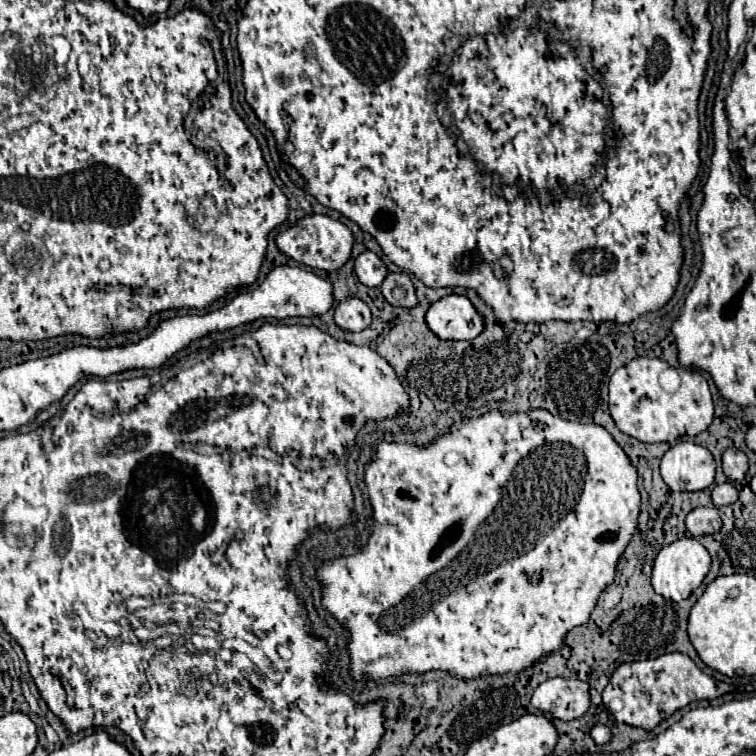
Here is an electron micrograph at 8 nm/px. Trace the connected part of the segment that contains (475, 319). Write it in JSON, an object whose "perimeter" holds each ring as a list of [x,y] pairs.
{"perimeter":[[[447,295],[435,301],[427,315],[427,327],[443,341],[473,339],[481,333],[481,317],[473,309],[471,301],[463,295]]]}

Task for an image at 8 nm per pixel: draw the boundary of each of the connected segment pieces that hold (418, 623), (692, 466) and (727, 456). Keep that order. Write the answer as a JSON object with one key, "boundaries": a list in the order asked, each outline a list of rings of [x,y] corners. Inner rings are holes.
{"boundaries":[[[[545,409],[511,415],[493,411],[477,419],[455,423],[449,435],[439,437],[433,445],[425,449],[407,443],[383,441],[375,447],[375,451],[375,461],[365,469],[365,483],[369,489],[369,501],[373,505],[375,519],[373,535],[369,537],[369,543],[361,553],[351,557],[339,557],[335,561],[325,561],[317,571],[319,581],[325,587],[323,605],[329,609],[329,613],[333,613],[351,629],[353,641],[349,643],[349,651],[353,679],[385,679],[405,671],[425,673],[429,669],[441,669],[449,671],[459,679],[471,679],[479,675],[495,675],[509,671],[519,673],[521,669],[527,669],[539,657],[557,651],[567,629],[589,621],[599,593],[609,583],[613,583],[615,565],[637,529],[637,515],[641,507],[641,497],[637,491],[637,471],[625,451],[599,425],[565,421]]],[[[681,441],[661,459],[661,477],[673,491],[701,491],[713,483],[715,461],[703,445]]],[[[735,447],[725,449],[723,453],[723,473],[731,479],[731,481],[741,481],[747,475],[747,455]]]]}

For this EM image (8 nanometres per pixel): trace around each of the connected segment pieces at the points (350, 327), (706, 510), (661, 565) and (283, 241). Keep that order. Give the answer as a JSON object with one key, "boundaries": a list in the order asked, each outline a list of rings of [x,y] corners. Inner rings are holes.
{"boundaries":[[[[349,297],[337,303],[335,323],[345,331],[363,331],[371,325],[371,311],[359,297]]],[[[697,507],[685,517],[685,525],[693,537],[703,537],[721,529],[721,517],[717,507]]],[[[679,539],[673,541],[671,545],[665,545],[655,557],[651,583],[655,593],[663,595],[667,601],[683,601],[703,583],[709,567],[711,567],[711,557],[697,539]]],[[[305,215],[295,225],[285,229],[283,233],[279,233],[275,237],[275,243],[281,253],[285,253],[287,257],[291,257],[307,267],[337,271],[339,267],[343,267],[347,263],[347,259],[351,255],[353,235],[343,223],[339,223],[327,215]]]]}

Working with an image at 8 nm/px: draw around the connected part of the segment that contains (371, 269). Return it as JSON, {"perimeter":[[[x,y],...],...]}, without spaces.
{"perimeter":[[[363,251],[357,259],[355,259],[355,275],[359,277],[359,281],[367,287],[379,287],[381,281],[387,275],[387,269],[383,265],[383,261],[373,253],[373,251]]]}

